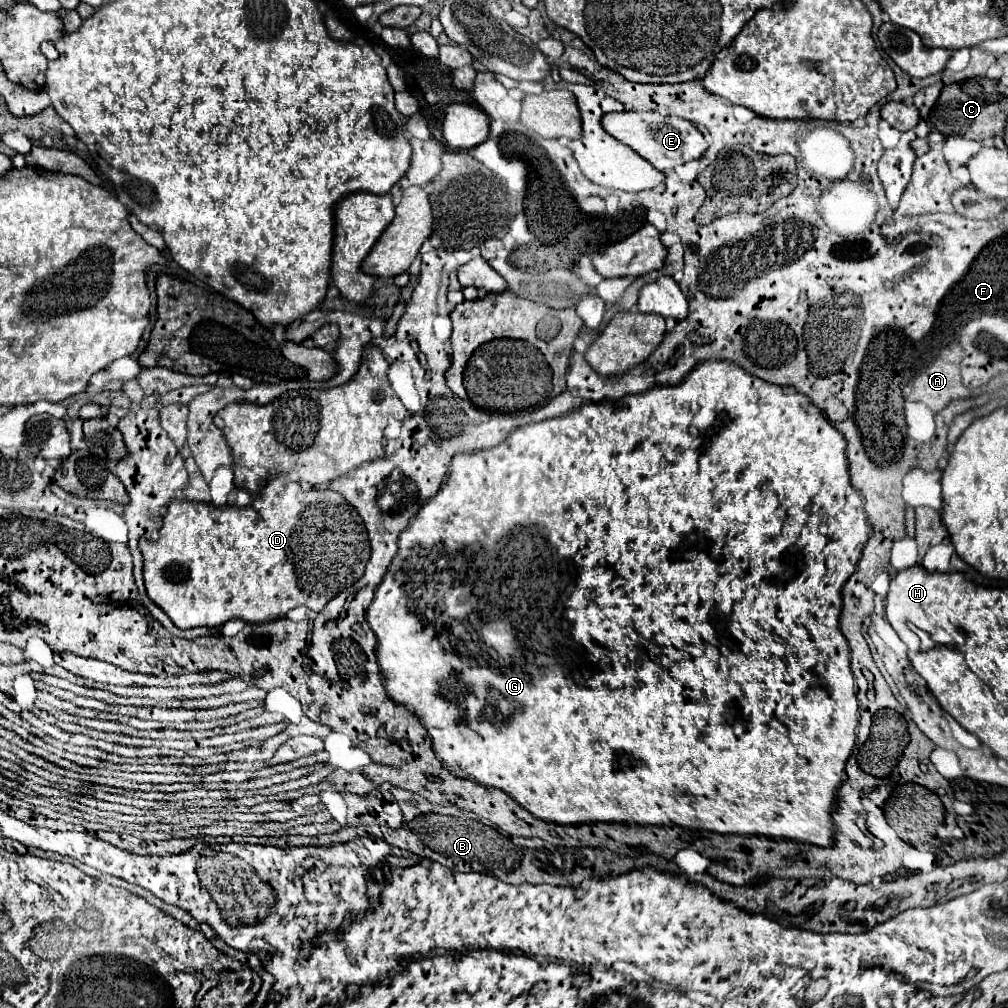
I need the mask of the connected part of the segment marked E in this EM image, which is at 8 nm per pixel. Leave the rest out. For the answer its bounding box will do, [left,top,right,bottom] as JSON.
[604,111,708,171]

